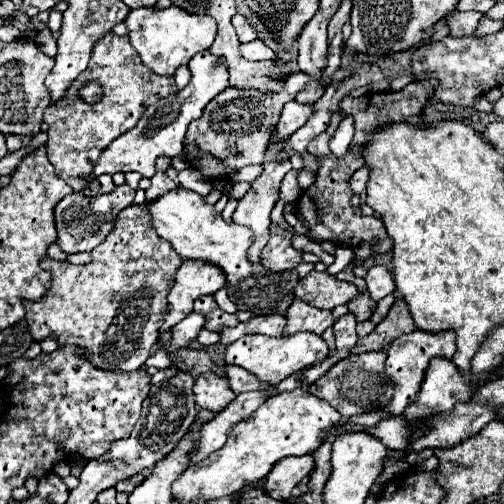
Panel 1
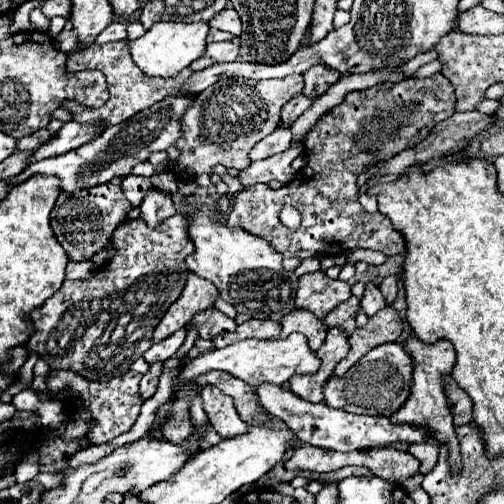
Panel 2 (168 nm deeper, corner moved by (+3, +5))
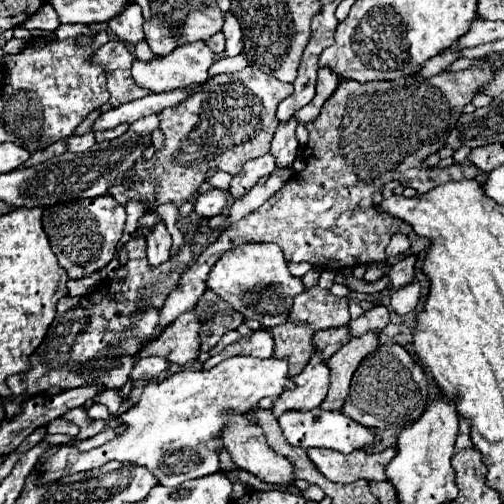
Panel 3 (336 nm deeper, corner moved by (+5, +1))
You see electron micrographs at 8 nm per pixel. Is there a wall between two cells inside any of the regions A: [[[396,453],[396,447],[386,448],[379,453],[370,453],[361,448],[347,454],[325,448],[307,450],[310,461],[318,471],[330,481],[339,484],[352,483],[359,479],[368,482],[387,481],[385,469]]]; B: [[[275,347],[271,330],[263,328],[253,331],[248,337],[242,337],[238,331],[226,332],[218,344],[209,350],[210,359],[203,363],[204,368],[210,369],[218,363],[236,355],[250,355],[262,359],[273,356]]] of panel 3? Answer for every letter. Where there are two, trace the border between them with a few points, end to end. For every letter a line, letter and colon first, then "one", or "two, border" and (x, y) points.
A: one
B: two, border (241, 336), (226, 346), (211, 356)

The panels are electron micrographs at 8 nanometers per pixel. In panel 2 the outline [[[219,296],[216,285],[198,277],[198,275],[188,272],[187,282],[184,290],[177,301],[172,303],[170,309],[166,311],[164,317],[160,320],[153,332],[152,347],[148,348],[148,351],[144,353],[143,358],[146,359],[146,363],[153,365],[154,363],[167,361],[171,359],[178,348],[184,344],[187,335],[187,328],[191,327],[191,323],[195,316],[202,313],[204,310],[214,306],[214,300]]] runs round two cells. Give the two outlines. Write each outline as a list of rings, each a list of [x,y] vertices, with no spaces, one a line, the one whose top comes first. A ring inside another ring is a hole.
[[[188,272],[186,286],[184,287],[184,290],[182,290],[180,298],[172,303],[170,309],[166,311],[164,317],[160,320],[160,323],[154,328],[152,336],[153,343],[159,343],[160,341],[164,341],[164,339],[168,339],[168,337],[171,337],[172,334],[182,328],[190,328],[195,316],[214,306],[214,300],[218,296],[219,293],[216,285],[206,281],[206,279],[198,277],[198,275],[195,275],[192,272]]]
[[[182,328],[172,334],[168,339],[160,341],[159,343],[153,343],[152,347],[148,348],[148,351],[144,353],[143,358],[146,359],[146,363],[153,365],[154,363],[167,361],[171,359],[178,348],[184,344],[187,335],[187,328]]]

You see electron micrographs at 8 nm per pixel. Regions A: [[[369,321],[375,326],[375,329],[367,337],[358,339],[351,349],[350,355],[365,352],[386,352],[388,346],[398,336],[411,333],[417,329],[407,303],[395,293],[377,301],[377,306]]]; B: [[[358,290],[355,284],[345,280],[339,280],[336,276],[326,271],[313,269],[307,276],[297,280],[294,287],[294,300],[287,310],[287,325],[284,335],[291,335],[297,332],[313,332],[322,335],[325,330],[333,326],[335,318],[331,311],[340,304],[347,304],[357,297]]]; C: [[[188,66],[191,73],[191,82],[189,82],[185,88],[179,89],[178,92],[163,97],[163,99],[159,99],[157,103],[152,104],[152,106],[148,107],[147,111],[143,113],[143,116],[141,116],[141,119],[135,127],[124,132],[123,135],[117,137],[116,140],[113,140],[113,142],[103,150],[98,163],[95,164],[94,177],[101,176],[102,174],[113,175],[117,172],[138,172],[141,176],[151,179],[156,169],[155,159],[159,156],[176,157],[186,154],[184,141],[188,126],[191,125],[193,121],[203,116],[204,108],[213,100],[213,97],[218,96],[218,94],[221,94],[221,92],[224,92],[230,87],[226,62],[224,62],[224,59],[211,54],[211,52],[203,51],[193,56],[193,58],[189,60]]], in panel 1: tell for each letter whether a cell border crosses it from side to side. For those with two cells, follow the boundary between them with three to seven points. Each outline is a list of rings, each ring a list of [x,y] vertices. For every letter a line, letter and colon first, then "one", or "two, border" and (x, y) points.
A: two, border (397, 296), (382, 320), (375, 326)
B: two, border (294, 298), (303, 299), (312, 305), (330, 311)
C: one

